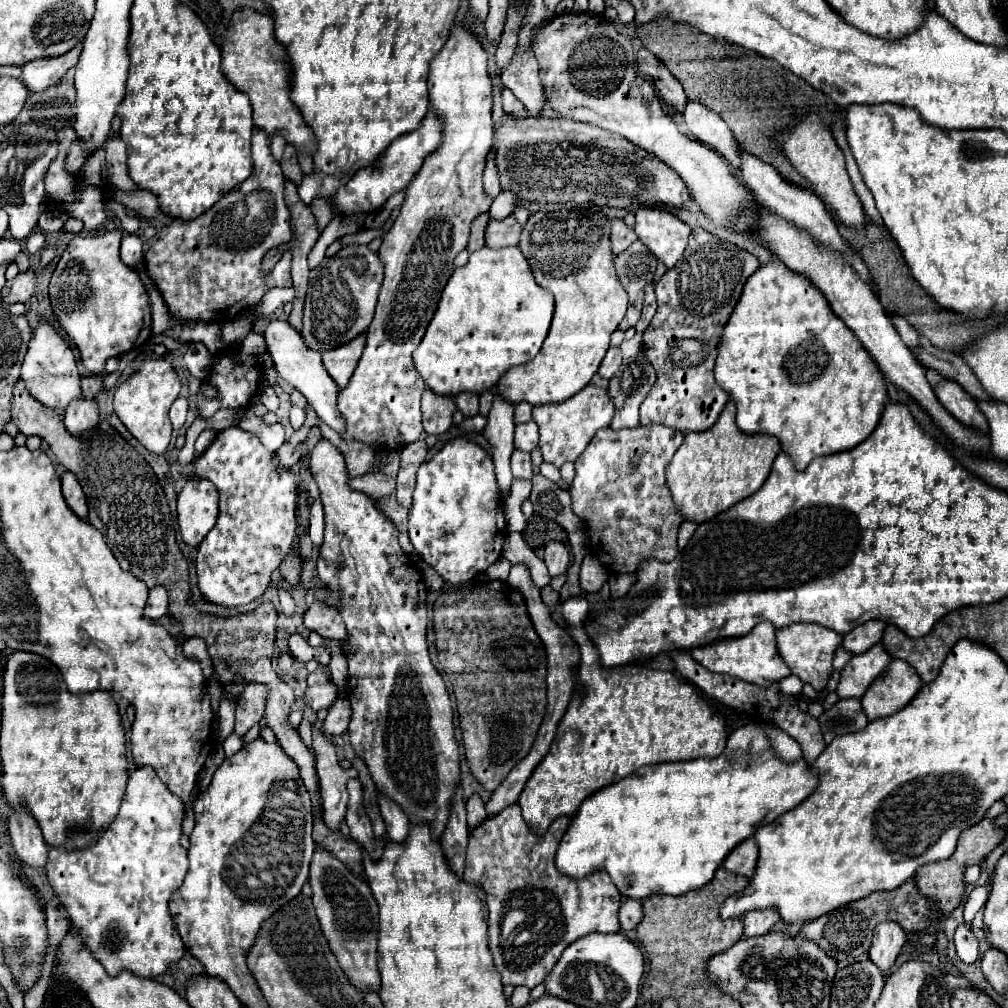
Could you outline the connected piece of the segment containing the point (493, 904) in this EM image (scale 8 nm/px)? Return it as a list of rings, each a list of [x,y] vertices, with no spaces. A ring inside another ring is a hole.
[[[519,804],[508,806],[493,818],[487,818],[481,826],[469,830],[469,846],[467,846],[467,862],[465,862],[465,874],[463,880],[469,884],[477,884],[485,892],[485,902],[489,908],[489,946],[495,960],[497,970],[503,976],[503,984],[515,984],[515,986],[527,986],[535,988],[545,982],[547,974],[553,970],[557,960],[561,958],[563,950],[573,944],[575,940],[591,934],[591,932],[605,932],[613,934],[619,932],[619,908],[621,908],[621,892],[611,882],[609,874],[605,870],[593,872],[587,878],[571,880],[555,866],[555,852],[559,848],[559,842],[563,834],[567,832],[573,816],[559,816],[547,832],[543,835],[533,834],[527,824],[521,818]],[[509,902],[513,902],[515,908],[527,908],[527,902],[531,902],[533,910],[529,912],[531,920],[531,938],[501,938],[501,922],[505,918],[505,912],[509,912]]]

